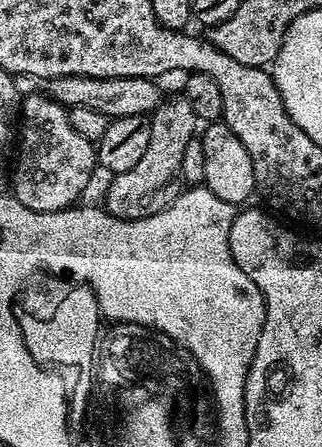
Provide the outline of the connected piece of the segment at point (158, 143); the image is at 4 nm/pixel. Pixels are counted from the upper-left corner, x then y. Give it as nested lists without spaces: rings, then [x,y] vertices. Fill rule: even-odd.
[[[185,97],[178,99],[163,98],[160,106],[149,116],[150,136],[148,149],[144,149],[144,157],[132,165],[124,173],[113,176],[106,187],[106,203],[104,210],[118,219],[143,219],[152,213],[162,211],[174,202],[175,192],[162,191],[173,179],[180,176],[180,160],[184,157],[184,148],[200,131],[200,121],[196,113],[192,113],[192,105],[188,105]]]

